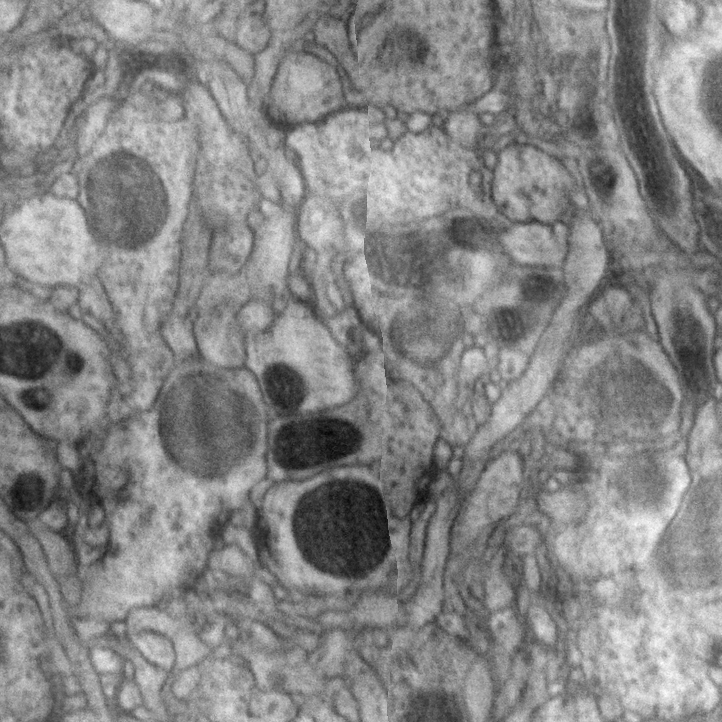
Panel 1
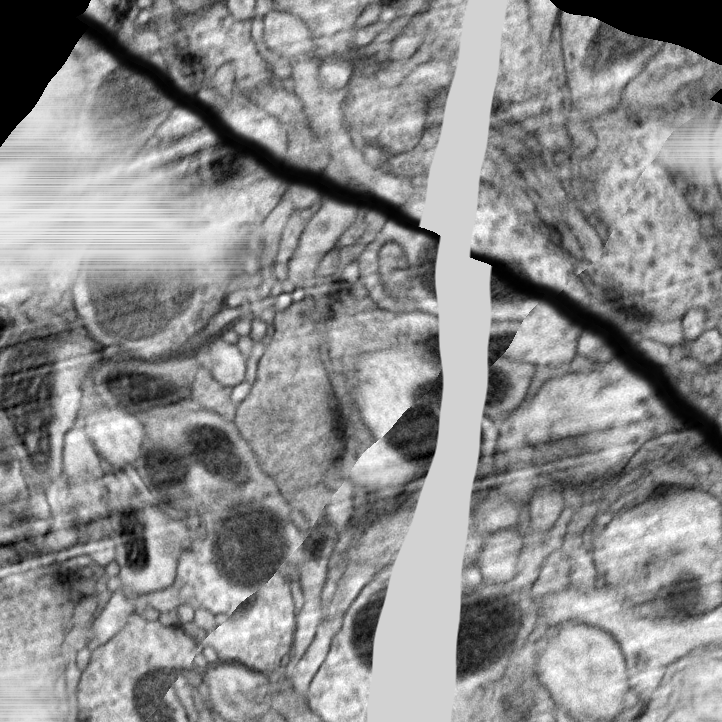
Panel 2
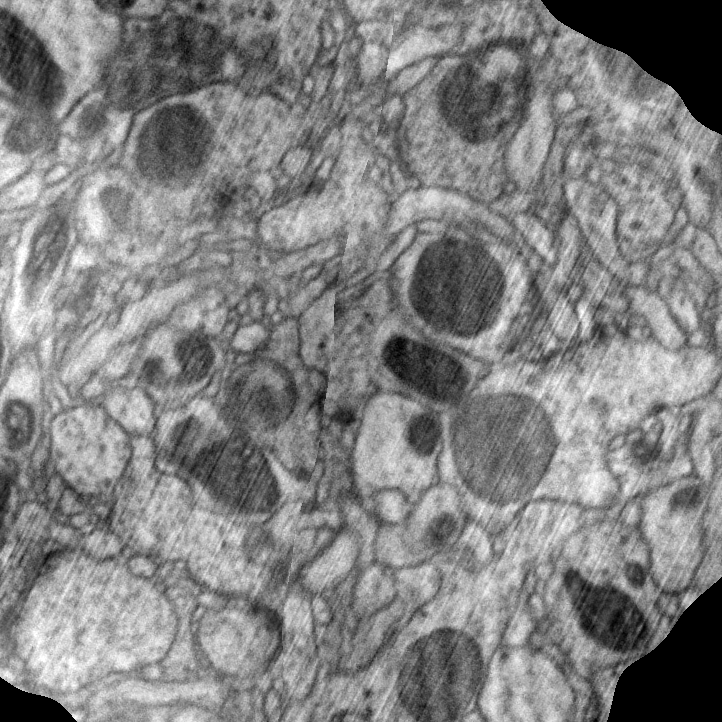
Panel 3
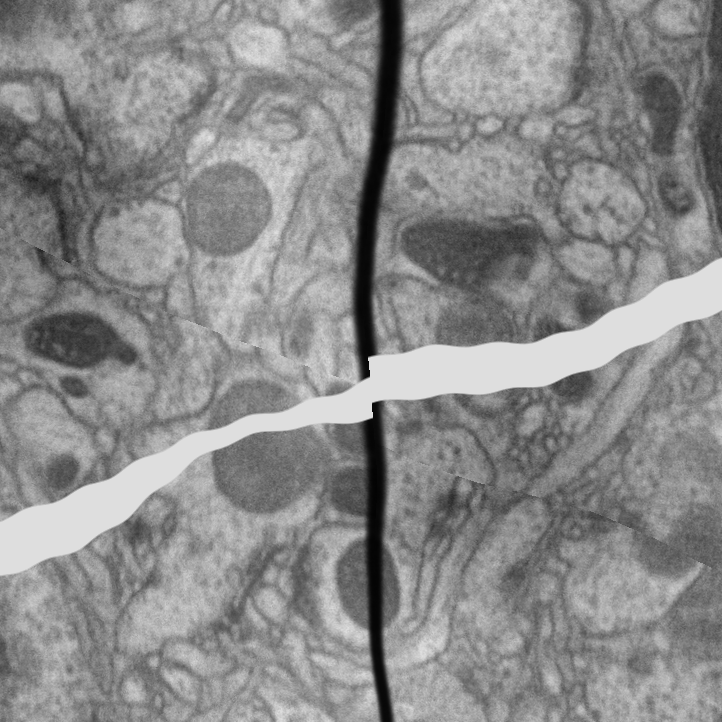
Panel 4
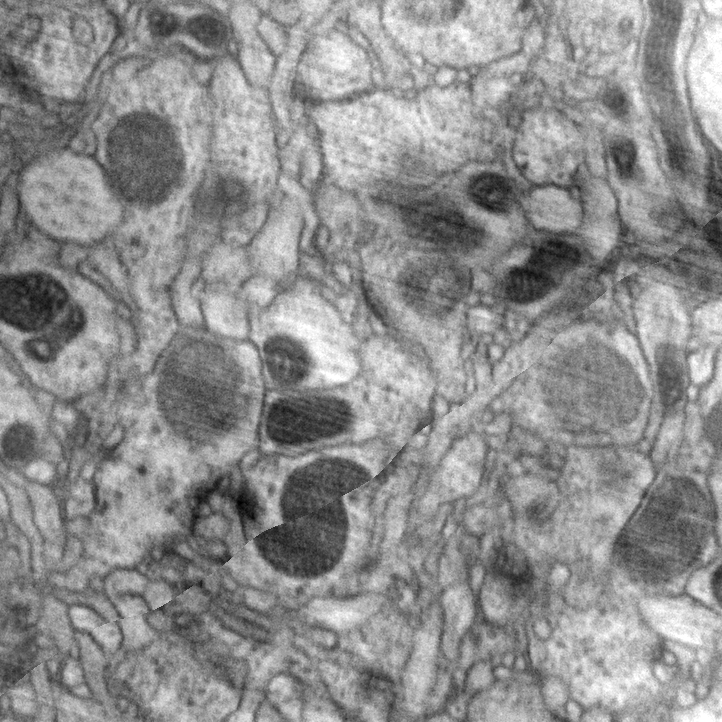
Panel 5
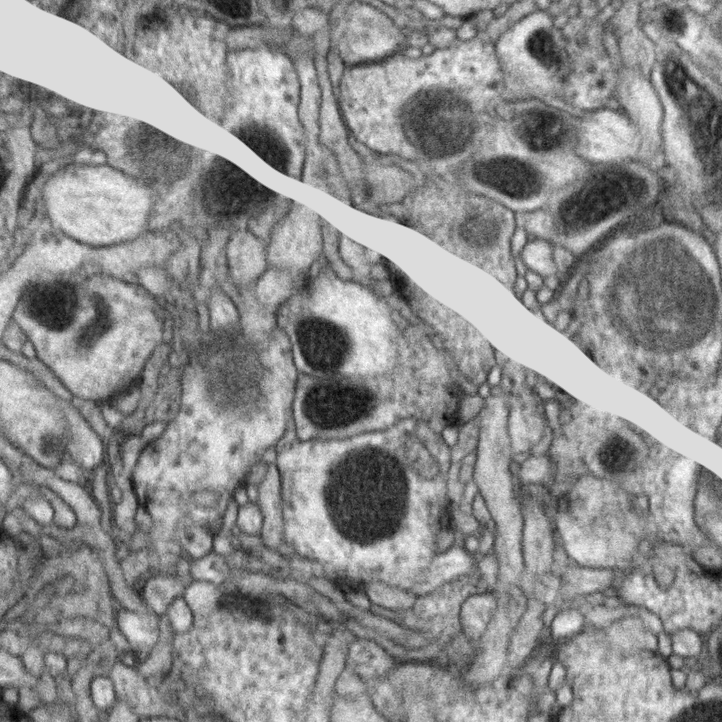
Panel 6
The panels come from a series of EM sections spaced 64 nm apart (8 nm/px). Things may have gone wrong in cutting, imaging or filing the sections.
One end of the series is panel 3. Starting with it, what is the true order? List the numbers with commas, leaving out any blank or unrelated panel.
3, 4, 1, 5, 6, 2

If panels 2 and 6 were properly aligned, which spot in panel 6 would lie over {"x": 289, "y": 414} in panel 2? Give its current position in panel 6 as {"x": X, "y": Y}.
{"x": 469, "y": 241}

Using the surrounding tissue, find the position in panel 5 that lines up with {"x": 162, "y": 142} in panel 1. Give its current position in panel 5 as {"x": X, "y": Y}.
{"x": 186, "y": 106}

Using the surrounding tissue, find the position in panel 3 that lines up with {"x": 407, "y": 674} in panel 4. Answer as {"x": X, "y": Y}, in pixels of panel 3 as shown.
{"x": 453, "y": 185}

